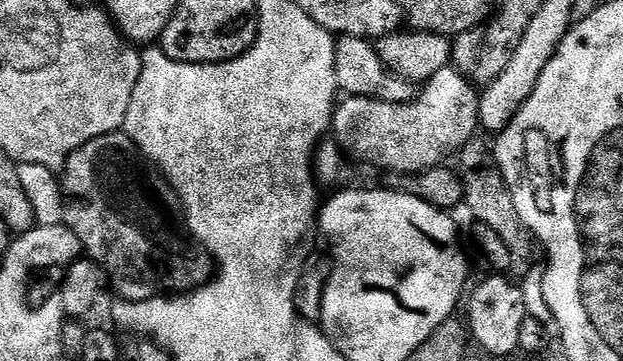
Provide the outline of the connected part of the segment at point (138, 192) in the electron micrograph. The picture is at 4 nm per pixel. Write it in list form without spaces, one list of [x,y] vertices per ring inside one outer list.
[[[123,133],[86,141],[86,145],[77,149],[62,168],[64,223],[78,235],[87,258],[116,282],[119,298],[137,305],[143,305],[148,299],[197,291],[206,286],[214,275],[213,260],[188,230],[181,208],[164,196],[165,188],[162,183],[160,188],[159,182],[161,180],[154,174],[153,168],[136,150],[135,143]]]

